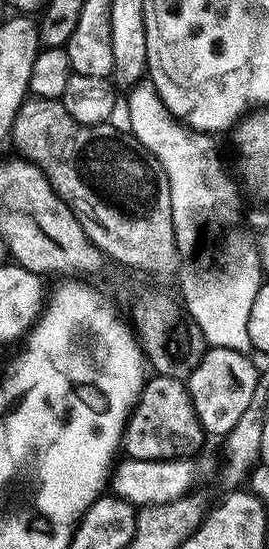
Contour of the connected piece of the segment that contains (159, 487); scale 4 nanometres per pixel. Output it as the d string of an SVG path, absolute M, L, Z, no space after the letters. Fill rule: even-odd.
M198 452L187 458L164 458L163 460L139 460L126 457L125 462L118 461L111 475L111 490L124 502L130 502L135 508L162 506L174 502L196 491L197 486L209 482L213 473L218 473L219 462L206 452ZM161 470L169 470L164 474Z

